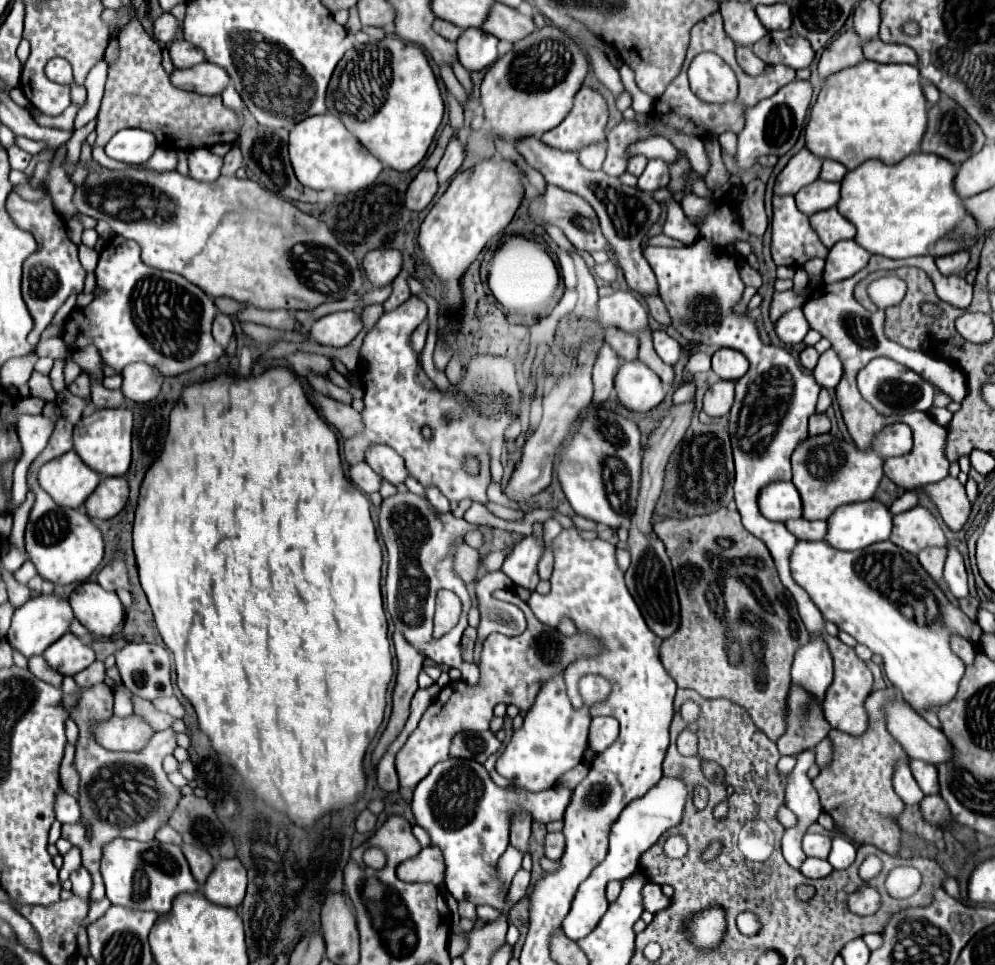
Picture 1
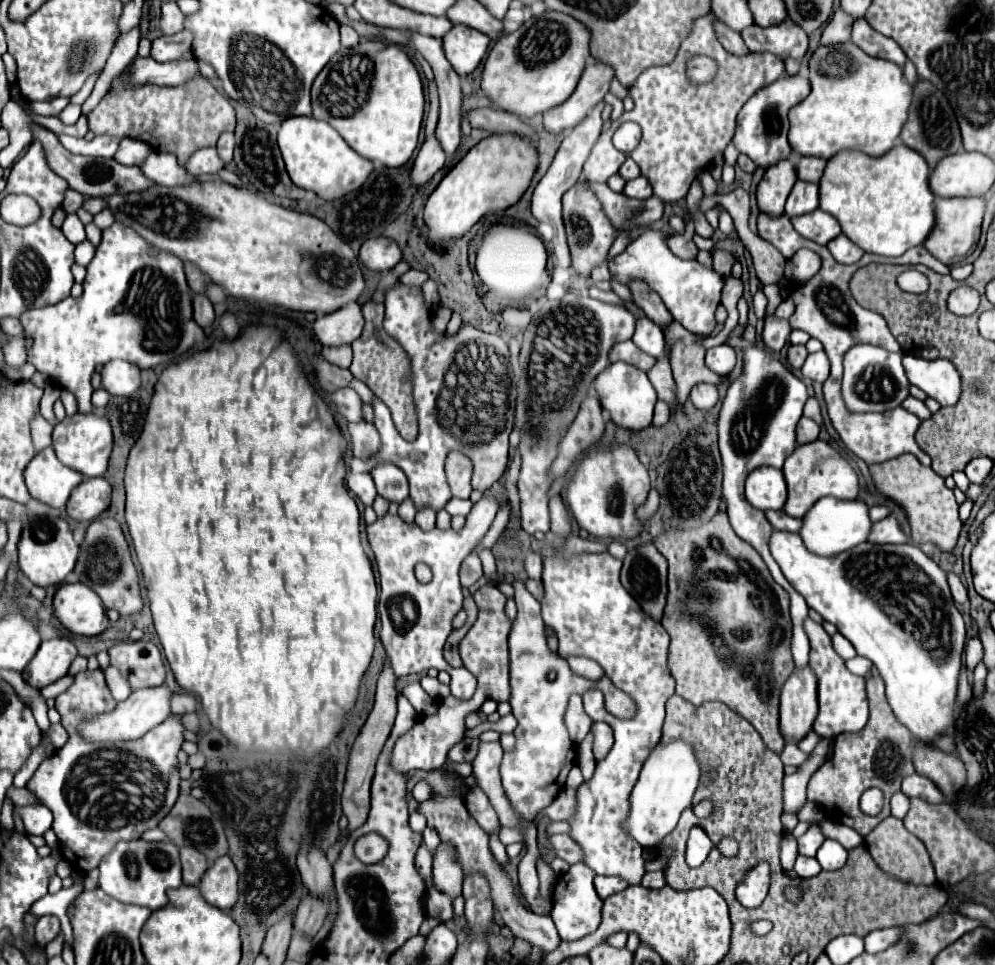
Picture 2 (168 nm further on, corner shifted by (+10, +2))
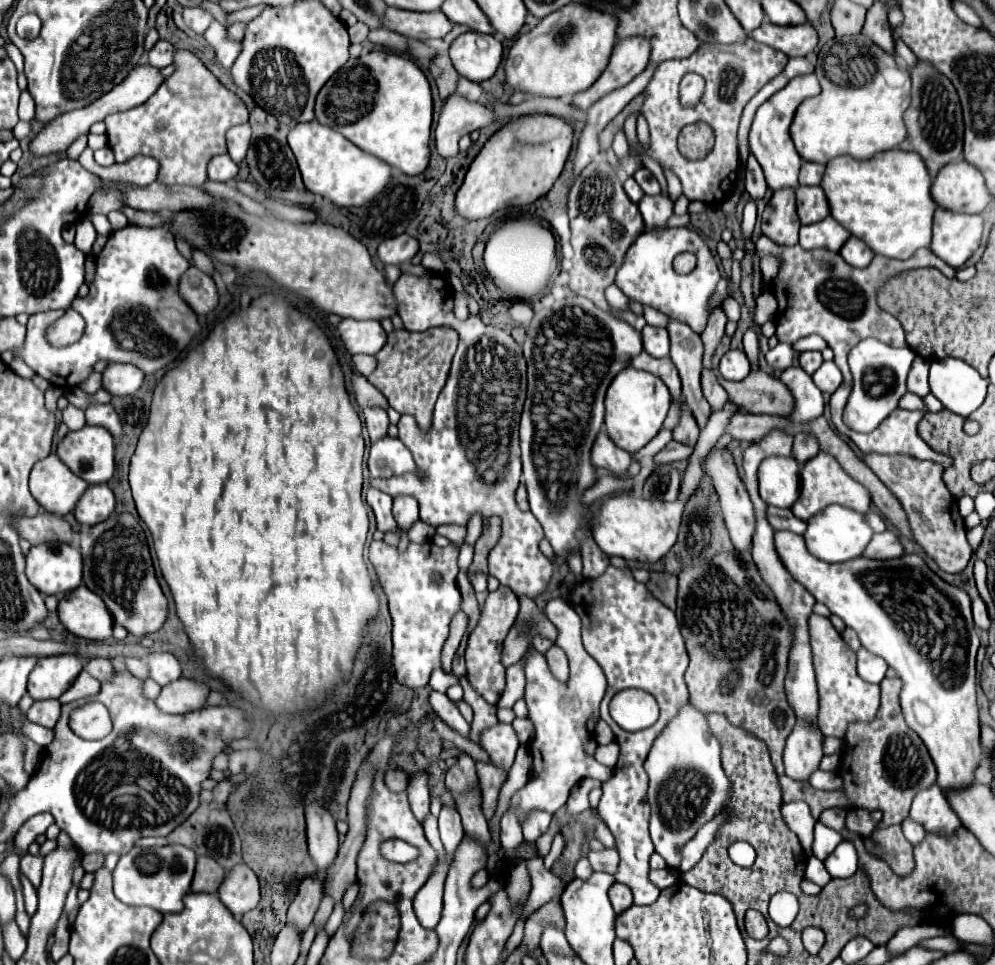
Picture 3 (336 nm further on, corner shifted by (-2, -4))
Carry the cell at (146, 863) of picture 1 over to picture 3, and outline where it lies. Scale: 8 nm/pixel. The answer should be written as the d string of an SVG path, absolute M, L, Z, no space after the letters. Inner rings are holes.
M134 846L128 854L120 856L114 870L114 894L128 906L148 906L162 914L180 912L182 898L190 892L194 874L196 854L184 846L162 846L162 848L138 848Z

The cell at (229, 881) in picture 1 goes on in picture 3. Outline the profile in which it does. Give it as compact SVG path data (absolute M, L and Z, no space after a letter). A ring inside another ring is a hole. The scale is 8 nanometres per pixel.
M238 864L224 876L218 888L218 896L222 904L234 914L234 918L240 920L246 912L256 908L260 900L260 886L256 874L246 864Z

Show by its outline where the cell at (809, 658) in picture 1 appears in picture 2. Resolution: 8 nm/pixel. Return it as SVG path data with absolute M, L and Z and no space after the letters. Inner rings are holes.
M810 668L794 670L780 694L780 730L786 742L798 744L812 730L818 714L818 684Z

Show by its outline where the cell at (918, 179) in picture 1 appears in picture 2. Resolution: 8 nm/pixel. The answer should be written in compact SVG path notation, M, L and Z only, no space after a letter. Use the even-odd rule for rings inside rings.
M904 144L894 146L892 150L888 150L888 154L878 156L878 158L866 156L866 154L856 152L856 150L846 150L846 152L840 150L840 154L836 154L836 158L828 158L826 168L824 168L824 174L822 174L822 178L820 178L820 184L818 184L818 186L820 186L820 208L822 208L824 212L832 214L832 216L840 222L842 232L844 232L852 242L856 242L864 252L882 254L882 256L902 256L908 248L922 244L922 242L928 238L928 234L930 234L930 230L932 230L932 226L934 226L934 194L932 194L930 188L928 188L928 172L930 172L930 170L928 170L926 160L924 160L918 152L914 152L912 148L908 148L908 146L904 146Z

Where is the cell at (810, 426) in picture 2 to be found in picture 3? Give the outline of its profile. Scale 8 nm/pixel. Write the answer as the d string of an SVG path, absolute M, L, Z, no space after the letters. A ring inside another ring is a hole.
M800 432L796 434L796 444L794 444L794 460L798 464L804 464L806 460L810 460L812 456L816 456L820 452L820 444L816 440L814 434L806 434Z

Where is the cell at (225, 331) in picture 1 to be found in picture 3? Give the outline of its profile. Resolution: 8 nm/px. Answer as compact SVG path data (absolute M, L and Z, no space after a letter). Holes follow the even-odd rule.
M190 266L188 272L182 276L180 294L200 316L210 314L218 306L218 292L214 280L208 274L200 272L196 266Z

